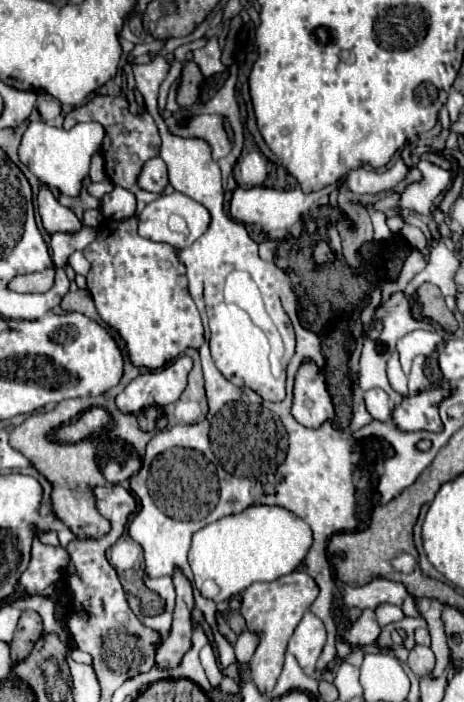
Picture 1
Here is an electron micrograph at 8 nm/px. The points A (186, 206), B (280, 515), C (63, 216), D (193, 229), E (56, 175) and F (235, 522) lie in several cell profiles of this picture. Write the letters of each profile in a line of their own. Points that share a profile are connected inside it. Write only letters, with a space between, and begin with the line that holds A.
A D
B F
C
E

